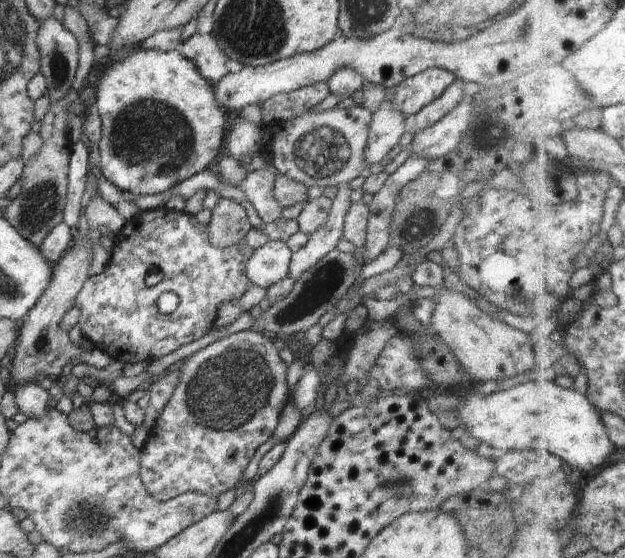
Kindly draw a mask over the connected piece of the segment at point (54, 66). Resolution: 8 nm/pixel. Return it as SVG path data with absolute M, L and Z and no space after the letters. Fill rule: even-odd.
M55 17L38 21L37 42L41 53L40 72L45 76L51 103L73 90L78 67L78 42Z

